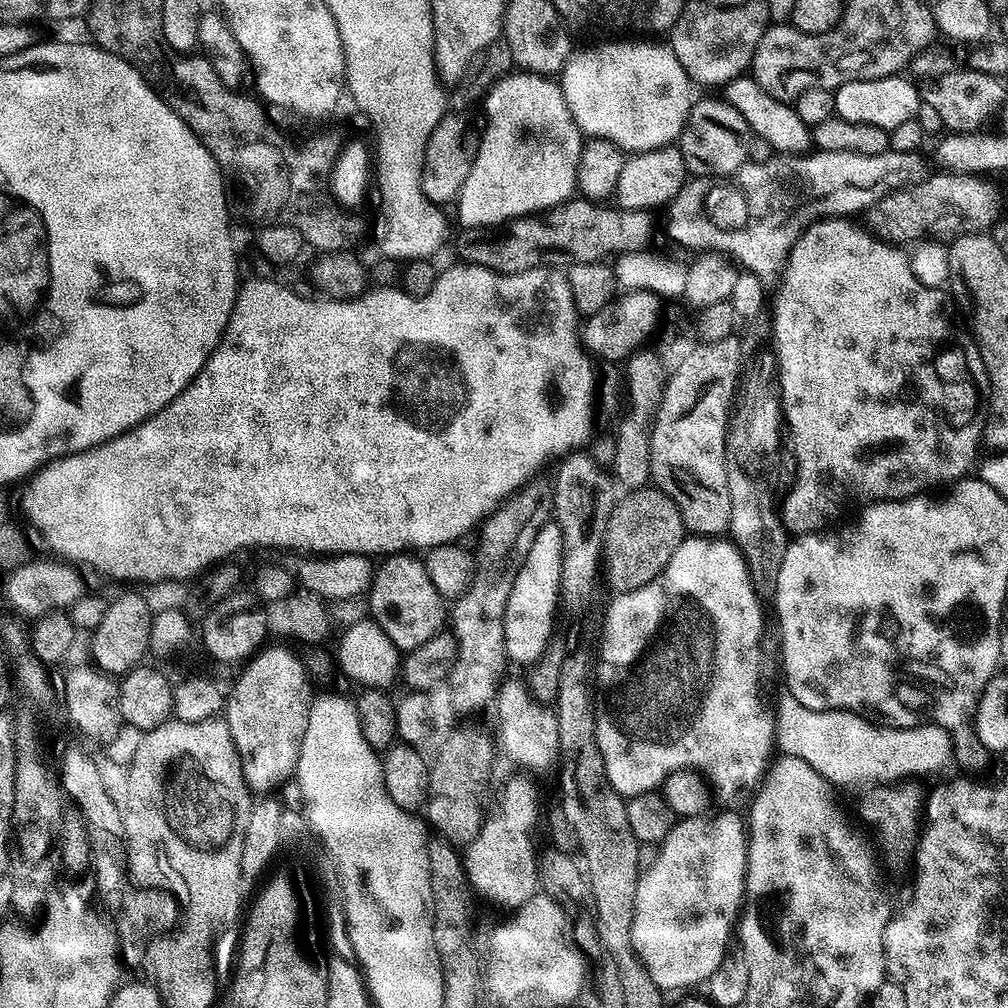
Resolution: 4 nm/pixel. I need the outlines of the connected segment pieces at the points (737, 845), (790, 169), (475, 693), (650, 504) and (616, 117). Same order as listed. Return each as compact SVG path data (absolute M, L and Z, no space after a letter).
M724 810L721 816L686 816L677 819L673 823L668 839L659 845L656 861L652 865L647 865L646 871L641 875L640 882L644 886L644 900L640 900L640 916L634 914L632 923L632 946L636 951L636 957L644 964L644 969L650 974L650 978L661 990L668 988L688 988L691 984L702 985L708 982L719 964L722 962L725 953L729 951L728 946L728 927L737 923L738 917L742 912L742 905L746 899L744 891L744 881L748 874L748 837L746 835L746 824L743 819L732 813L732 810Z
M819 150L809 151L807 154L776 154L772 159L762 162L761 164L746 163L739 168L738 171L732 173L731 176L721 179L708 193L704 196L705 181L700 178L692 178L684 185L684 189L676 195L668 211L670 211L670 230L676 234L680 244L684 248L700 248L699 250L711 250L721 254L725 254L733 261L740 260L739 267L741 269L752 272L758 278L764 276L761 281L765 286L779 285L783 275L784 267L788 261L790 250L794 246L794 242L800 237L801 232L808 227L809 224L825 218L852 218L855 217L855 212L863 213L865 210L872 207L877 200L881 200L883 196L888 196L892 192L898 191L900 188L909 188L918 182L922 182L930 174L928 164L923 160L923 155L920 152L894 152L886 151L882 154L874 154L867 156L866 154L846 154L845 152L822 152Z
M536 483L525 484L517 495L505 500L484 521L479 529L480 541L474 547L476 573L466 594L458 597L450 608L450 631L456 638L456 660L448 672L446 689L452 695L453 706L460 712L480 712L487 704L489 707L505 679L506 598L510 598L514 578L530 550L530 542L534 542L535 531L545 519L544 508L546 512L546 506L552 502L552 488Z
M655 486L633 488L627 494L617 499L614 510L610 514L610 522L606 522L606 534L604 535L604 550L602 553L602 580L609 584L613 593L619 594L638 590L646 586L654 578L662 574L662 570L670 562L674 550L686 539L686 529L682 518L678 514L678 506L665 492Z
M612 38L609 44L596 44L593 48L577 47L569 56L568 61L564 64L563 72L559 73L558 83L560 91L564 93L566 98L566 106L570 110L570 114L574 118L574 122L580 128L581 133L585 137L595 138L598 140L609 140L614 142L619 148L623 148L625 153L635 154L637 152L649 152L655 148L667 148L673 142L679 141L680 134L684 130L684 124L688 120L688 112L694 103L694 85L690 77L686 74L686 70L682 70L682 62L678 62L678 58L674 54L674 50L667 43L651 44L651 39L636 38L640 40L624 40L628 38Z

